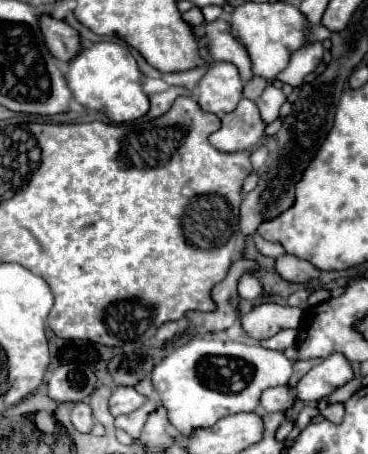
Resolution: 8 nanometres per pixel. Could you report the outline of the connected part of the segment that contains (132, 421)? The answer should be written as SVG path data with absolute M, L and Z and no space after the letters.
M149 398L139 410L135 410L131 414L125 414L125 416L117 416L115 418L115 426L121 428L121 430L125 430L127 434L131 434L133 438L137 438L139 432L141 432L141 428L143 428L143 424L145 424L145 420L147 420L147 416L149 416L149 412L155 410L157 406L159 406L159 402L155 402L153 398Z

